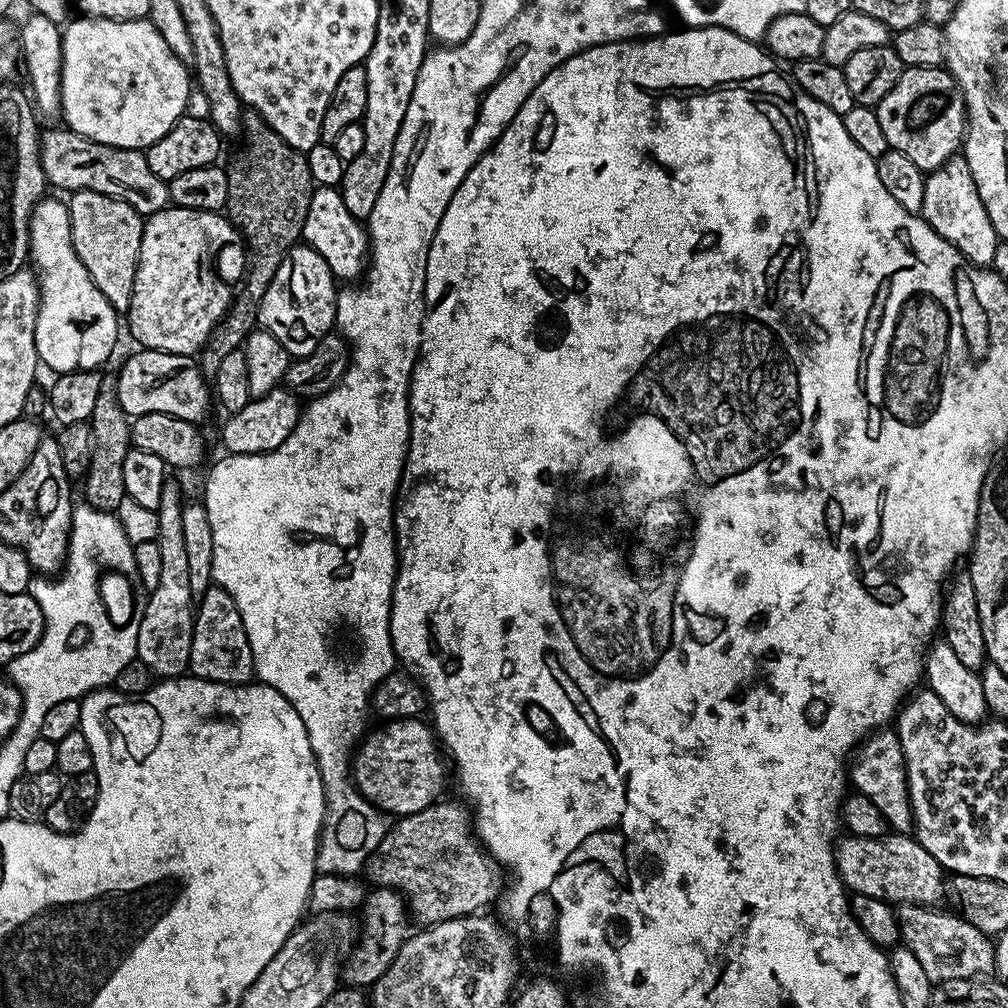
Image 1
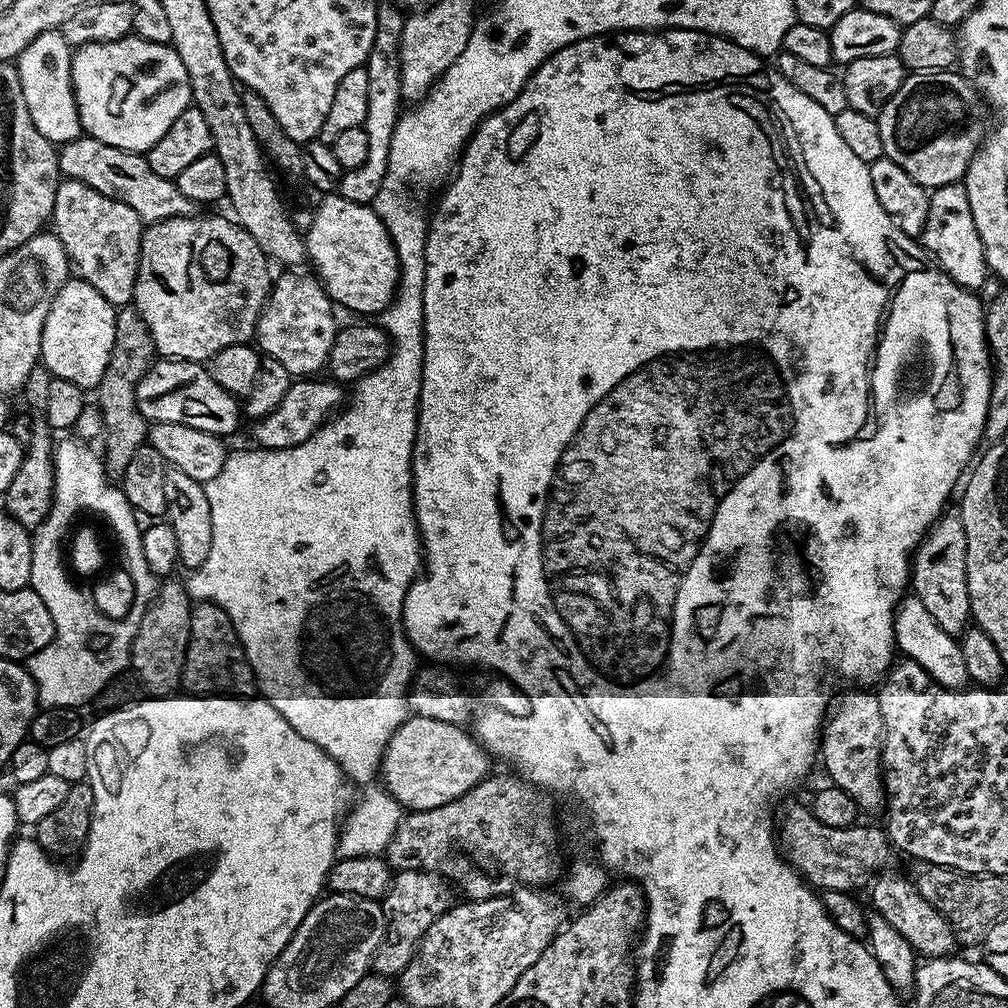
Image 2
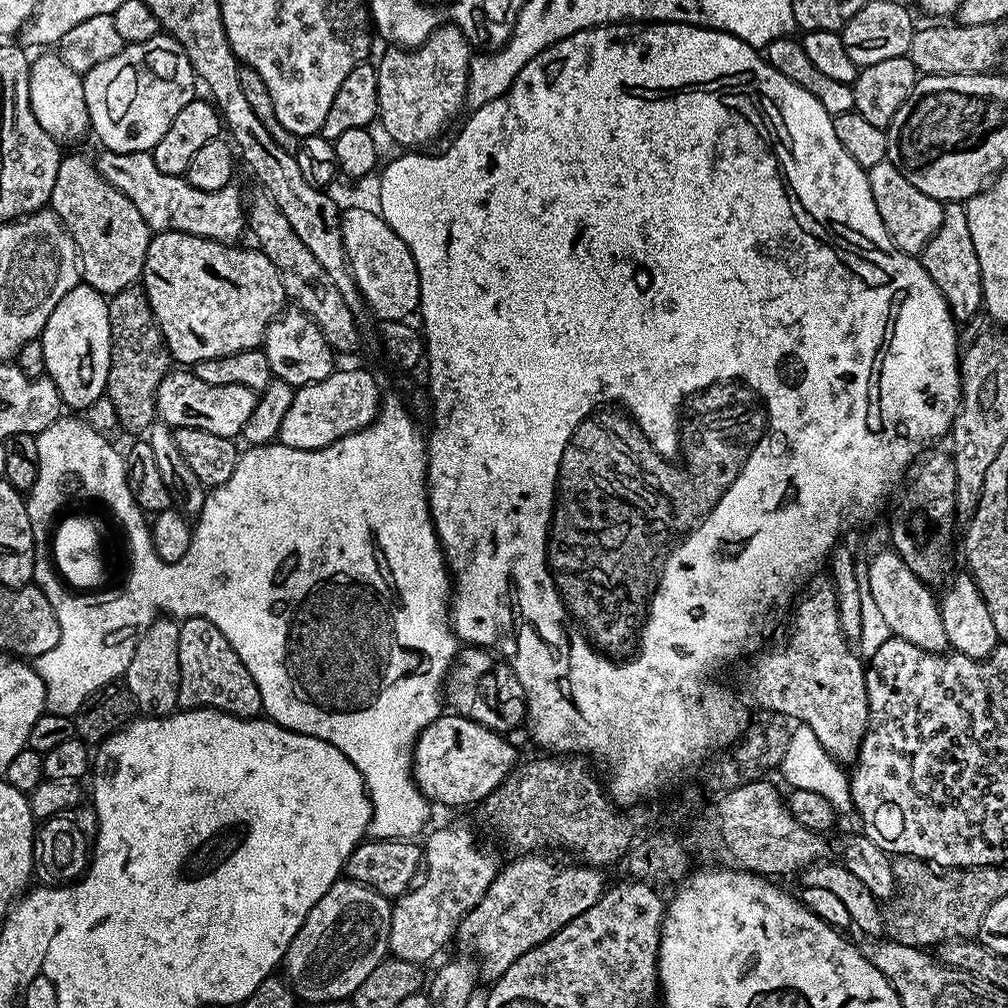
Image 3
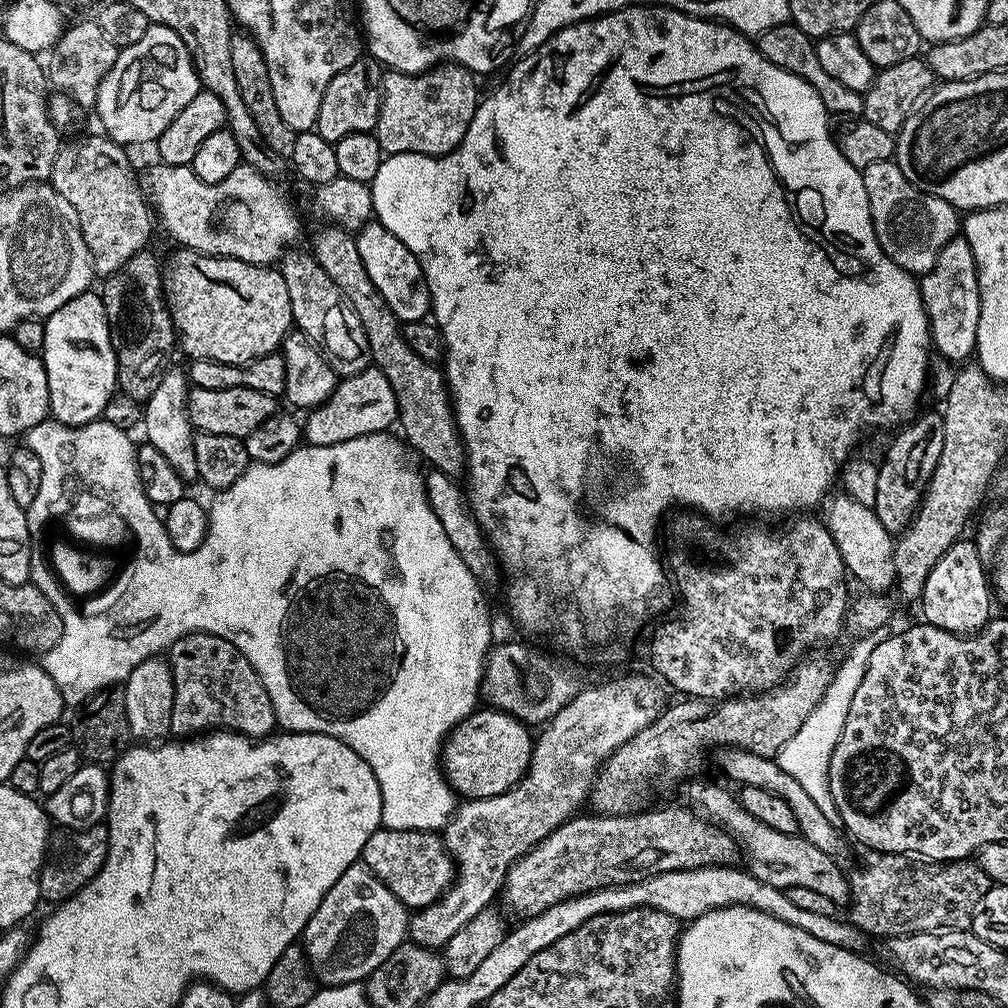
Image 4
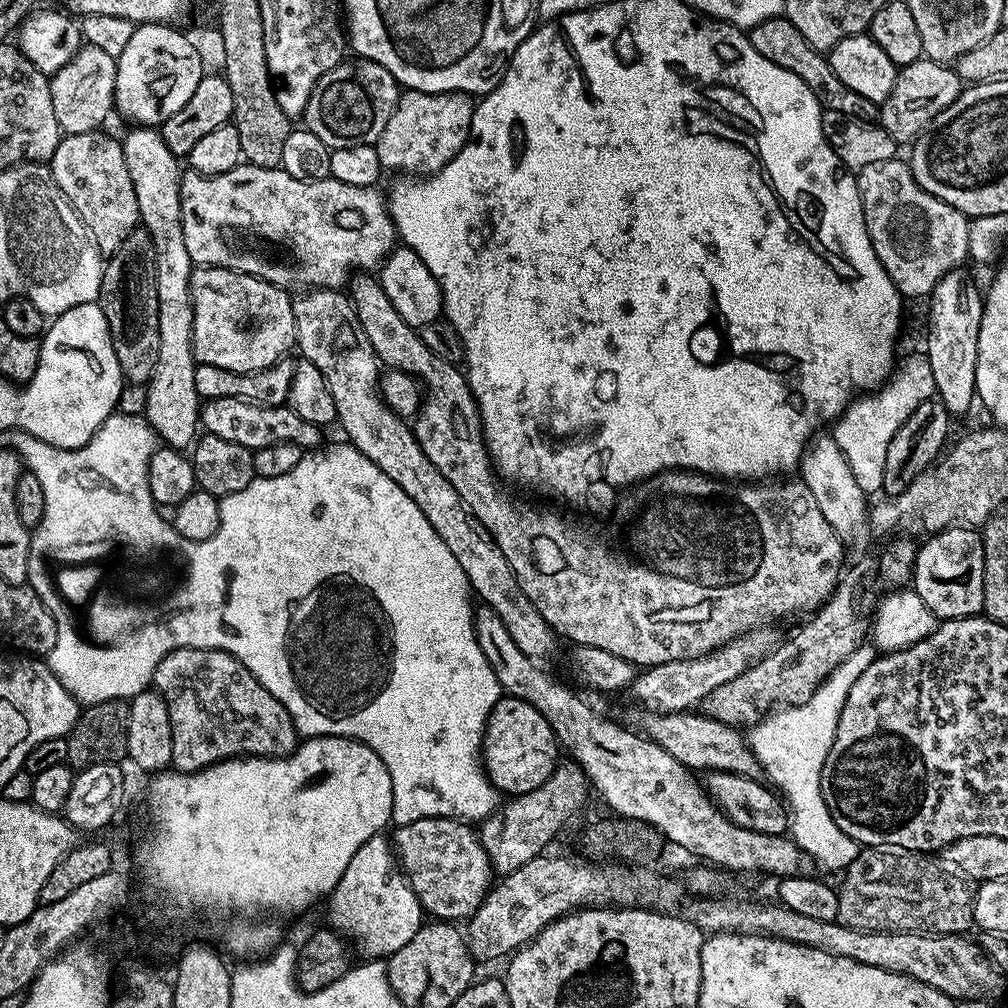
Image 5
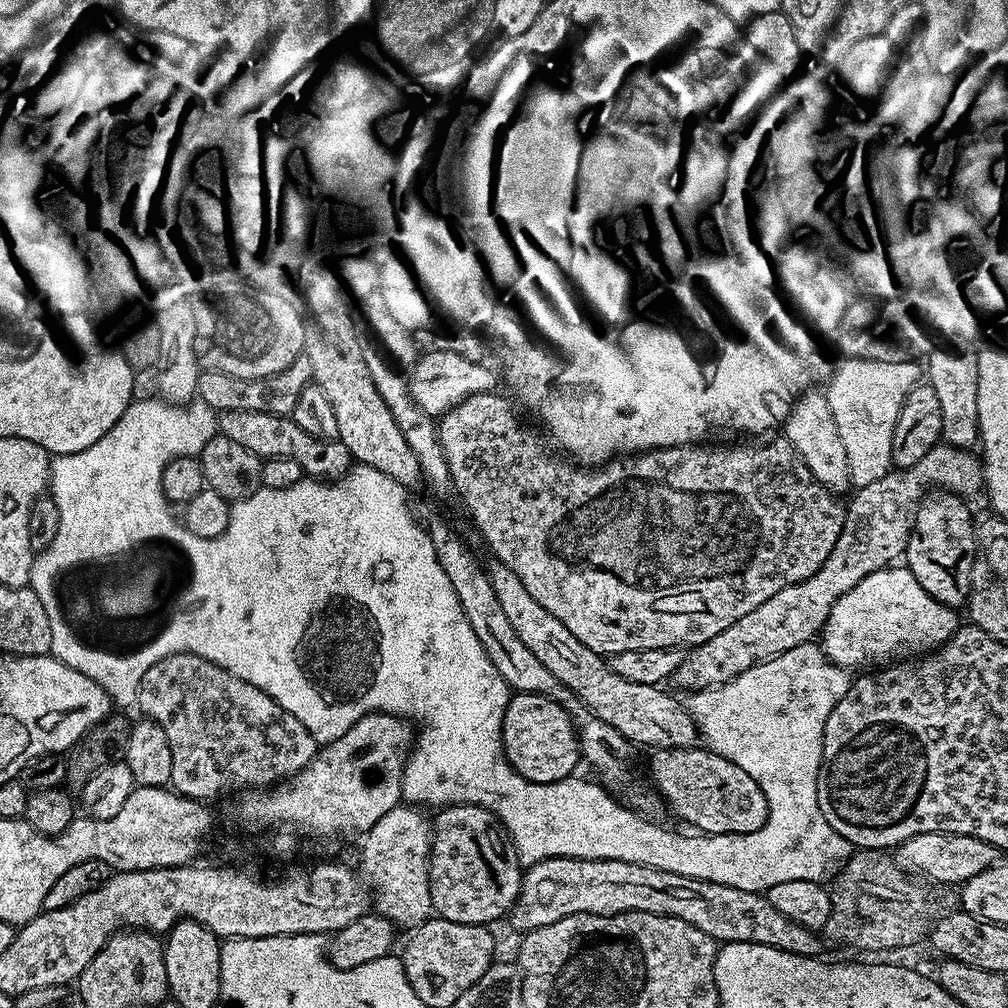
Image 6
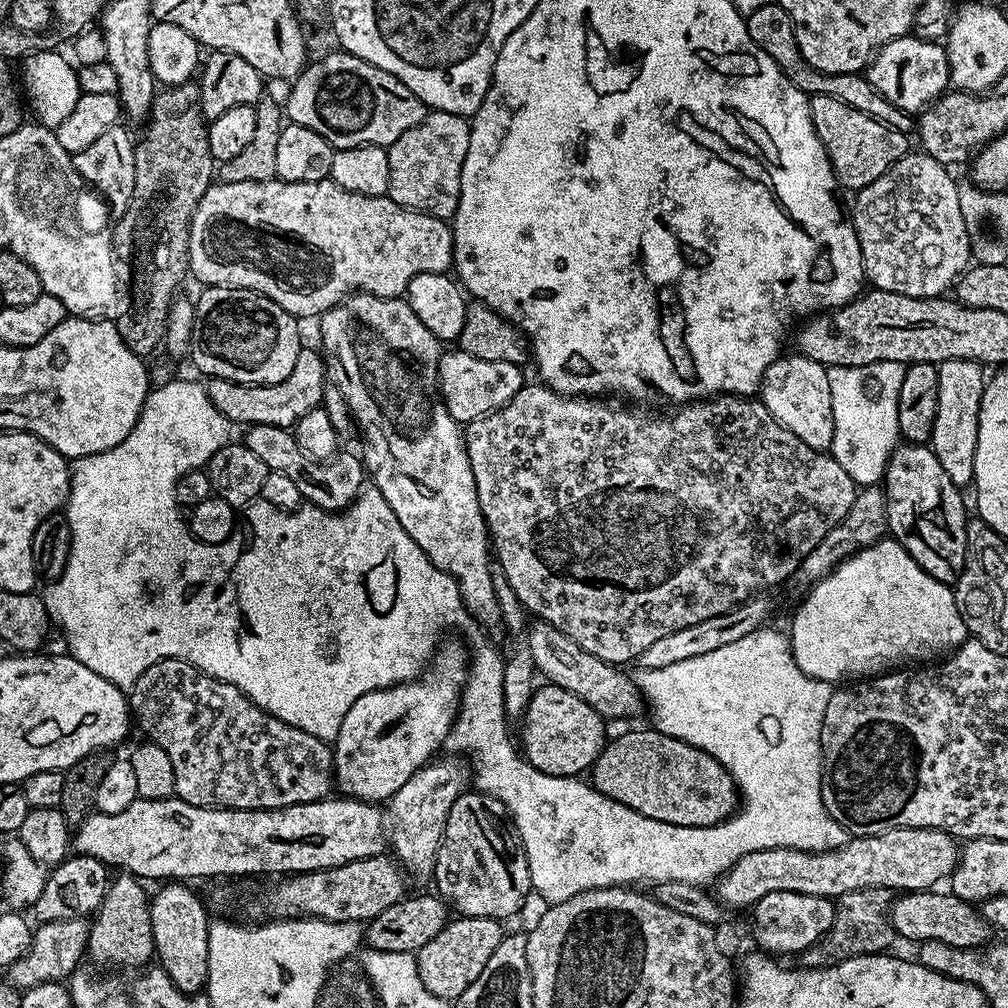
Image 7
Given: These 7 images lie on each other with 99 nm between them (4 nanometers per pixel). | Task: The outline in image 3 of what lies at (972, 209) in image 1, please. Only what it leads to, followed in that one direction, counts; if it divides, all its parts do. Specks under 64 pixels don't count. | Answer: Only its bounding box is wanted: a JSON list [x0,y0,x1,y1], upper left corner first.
[922,202,984,322]

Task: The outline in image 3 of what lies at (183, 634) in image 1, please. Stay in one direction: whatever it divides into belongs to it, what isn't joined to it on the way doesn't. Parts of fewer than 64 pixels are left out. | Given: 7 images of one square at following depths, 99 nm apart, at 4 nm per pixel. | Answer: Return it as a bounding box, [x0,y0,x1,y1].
[126,618,180,716]

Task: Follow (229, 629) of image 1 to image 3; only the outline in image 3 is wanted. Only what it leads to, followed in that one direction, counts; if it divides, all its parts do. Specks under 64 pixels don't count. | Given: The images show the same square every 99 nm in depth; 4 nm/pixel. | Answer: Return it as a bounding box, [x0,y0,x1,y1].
[178,616,264,718]

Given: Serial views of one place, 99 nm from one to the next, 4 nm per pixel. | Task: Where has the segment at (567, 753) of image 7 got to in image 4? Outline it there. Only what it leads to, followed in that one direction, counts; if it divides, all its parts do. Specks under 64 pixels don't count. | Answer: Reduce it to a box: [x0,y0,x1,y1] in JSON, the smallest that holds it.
[442,706,534,799]

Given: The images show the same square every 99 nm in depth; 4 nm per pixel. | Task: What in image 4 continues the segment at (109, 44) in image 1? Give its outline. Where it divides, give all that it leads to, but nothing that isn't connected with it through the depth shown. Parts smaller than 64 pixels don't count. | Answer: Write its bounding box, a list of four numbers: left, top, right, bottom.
[94,24,201,146]

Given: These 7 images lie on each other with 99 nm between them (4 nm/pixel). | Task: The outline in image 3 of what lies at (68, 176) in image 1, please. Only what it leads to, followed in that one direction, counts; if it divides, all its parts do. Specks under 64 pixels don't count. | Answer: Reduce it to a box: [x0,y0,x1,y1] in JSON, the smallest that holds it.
[94,151,246,242]

